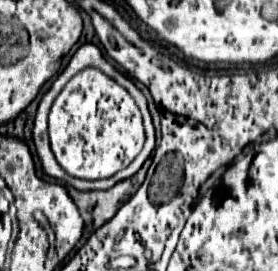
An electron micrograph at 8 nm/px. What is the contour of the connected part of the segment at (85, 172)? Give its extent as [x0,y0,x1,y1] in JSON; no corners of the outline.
[48,68,144,180]

